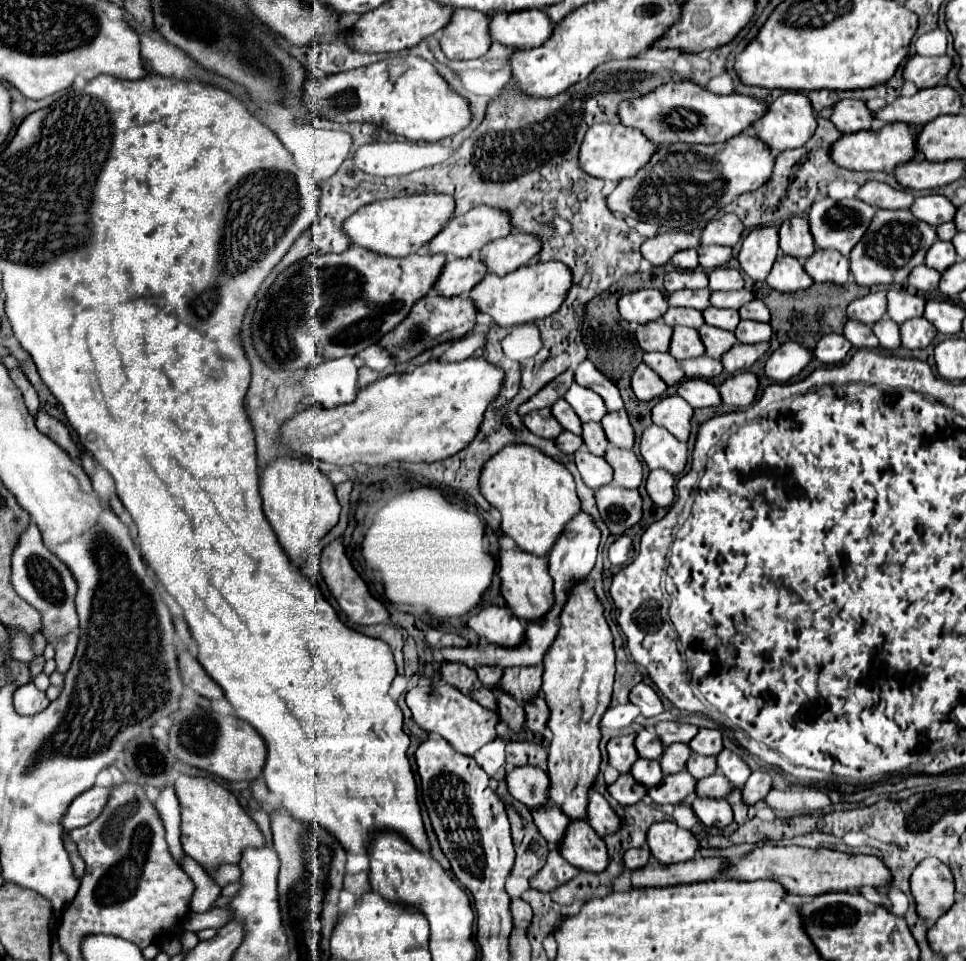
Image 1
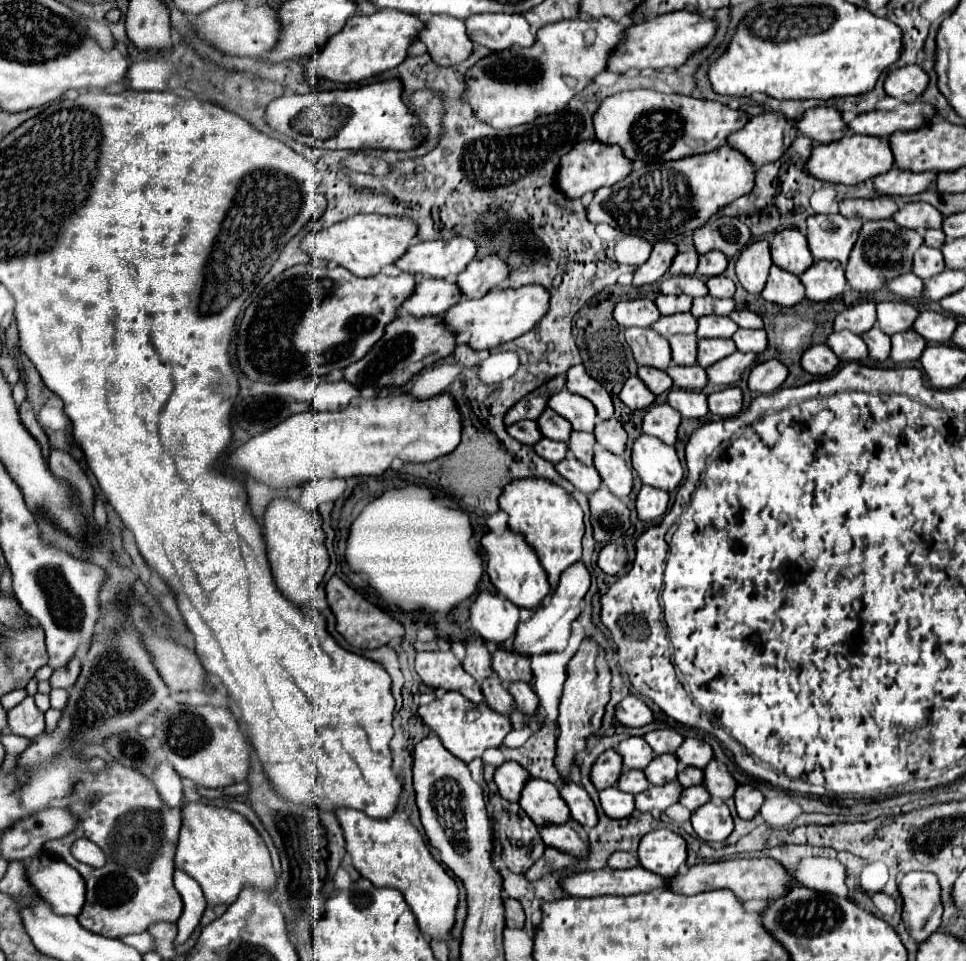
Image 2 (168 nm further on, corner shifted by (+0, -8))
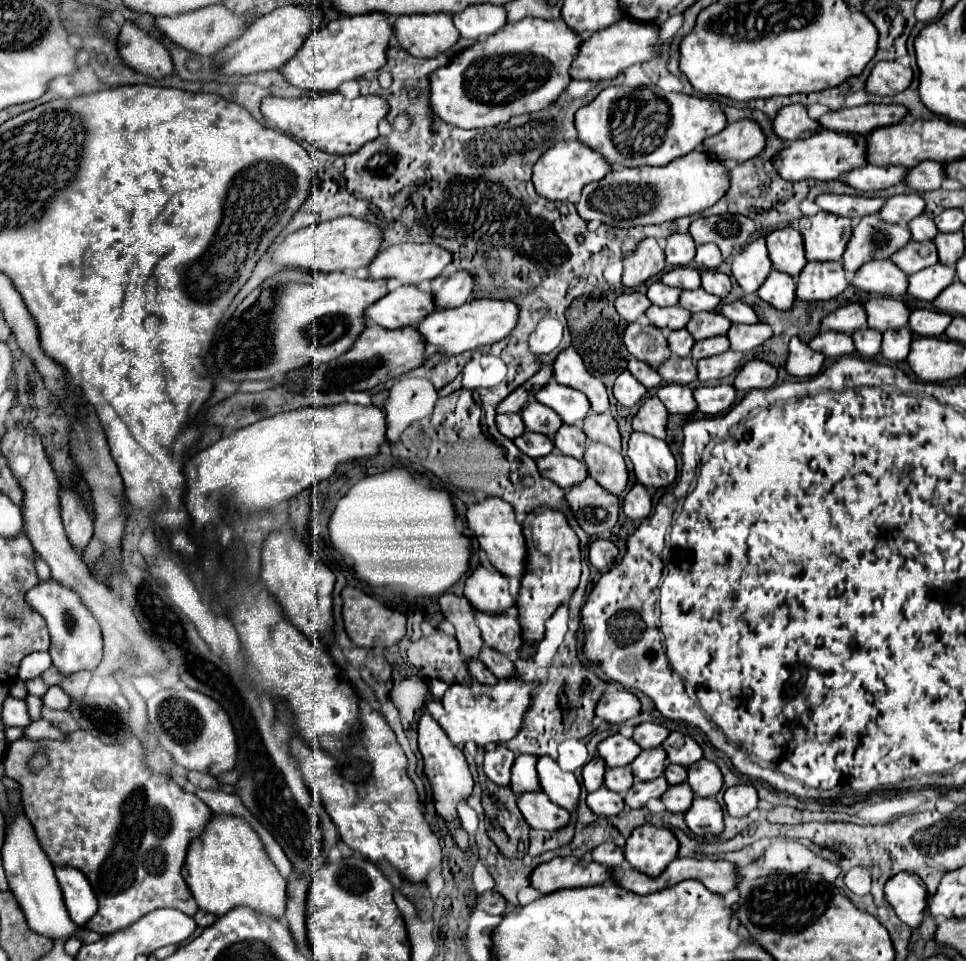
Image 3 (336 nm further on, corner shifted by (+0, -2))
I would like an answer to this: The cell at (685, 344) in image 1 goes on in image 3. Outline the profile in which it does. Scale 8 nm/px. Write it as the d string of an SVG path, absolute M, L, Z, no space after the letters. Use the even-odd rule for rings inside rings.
M682 328L682 330L674 330L674 332L670 332L670 336L668 336L668 344L670 344L670 352L672 352L674 356L686 358L686 356L690 356L694 338L690 336L690 332L688 332L686 328Z

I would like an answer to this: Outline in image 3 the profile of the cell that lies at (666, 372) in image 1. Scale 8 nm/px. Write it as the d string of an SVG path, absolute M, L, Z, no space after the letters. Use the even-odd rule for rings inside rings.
M632 358L632 360L628 362L628 370L630 370L630 374L632 374L638 382L642 382L648 390L650 390L650 388L658 388L658 386L662 384L662 376L658 374L658 370L652 368L652 366L648 366L648 364L644 364L644 362L640 362L640 360L636 360L636 358Z

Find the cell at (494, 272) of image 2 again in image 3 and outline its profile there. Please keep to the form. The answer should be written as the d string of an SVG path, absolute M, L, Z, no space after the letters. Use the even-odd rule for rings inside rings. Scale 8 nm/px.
M454 270L440 274L432 280L432 292L436 300L436 308L454 308L468 300L476 284L476 276L468 270Z

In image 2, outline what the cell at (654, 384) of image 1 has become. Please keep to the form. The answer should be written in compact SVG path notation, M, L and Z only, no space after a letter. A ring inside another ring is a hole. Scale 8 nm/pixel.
M632 376L624 382L624 386L620 390L620 400L630 410L644 410L654 402L654 394L640 382L638 376Z

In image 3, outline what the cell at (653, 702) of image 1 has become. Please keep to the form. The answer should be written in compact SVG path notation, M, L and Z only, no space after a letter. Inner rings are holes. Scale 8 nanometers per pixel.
M610 690L606 692L598 706L596 706L596 714L610 722L610 724L622 724L634 716L640 714L640 700L628 692L628 690Z

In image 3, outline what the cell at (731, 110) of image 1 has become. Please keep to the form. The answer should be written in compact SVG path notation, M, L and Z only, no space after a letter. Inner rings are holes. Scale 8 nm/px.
M608 86L576 112L578 138L592 150L602 152L616 168L664 166L674 158L696 150L706 138L716 136L726 126L728 120L720 110L720 102L664 92L658 86Z

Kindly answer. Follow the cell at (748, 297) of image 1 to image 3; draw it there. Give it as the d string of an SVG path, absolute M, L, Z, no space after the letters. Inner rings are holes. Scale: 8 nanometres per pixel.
M702 288L692 290L692 292L686 290L686 292L682 292L682 296L680 296L680 306L686 308L686 310L690 310L692 314L694 314L694 312L702 312L702 310L716 310L718 304L720 304L720 298L704 292Z

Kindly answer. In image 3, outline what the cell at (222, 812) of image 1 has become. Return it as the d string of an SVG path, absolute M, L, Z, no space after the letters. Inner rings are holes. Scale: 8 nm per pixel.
M212 814L202 834L188 846L182 878L190 886L198 906L216 916L222 916L242 904L274 918L284 916L286 880L280 876L278 868L266 854L256 830L244 818Z

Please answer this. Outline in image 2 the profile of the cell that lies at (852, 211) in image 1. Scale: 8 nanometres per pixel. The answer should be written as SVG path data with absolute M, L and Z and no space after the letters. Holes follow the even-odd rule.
M816 214L806 220L808 248L814 260L838 260L846 264L848 254L862 228L860 218L844 218L842 214Z

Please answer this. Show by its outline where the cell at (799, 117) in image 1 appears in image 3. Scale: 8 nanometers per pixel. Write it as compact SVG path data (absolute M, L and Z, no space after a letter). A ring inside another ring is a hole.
M742 118L728 124L720 134L704 140L704 150L714 152L720 160L746 162L766 148L768 136L756 120Z

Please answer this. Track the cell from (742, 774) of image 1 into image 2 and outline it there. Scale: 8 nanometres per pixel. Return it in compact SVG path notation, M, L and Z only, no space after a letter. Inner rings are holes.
M718 760L708 762L708 766L704 768L702 784L712 798L720 798L720 800L728 800L736 790L736 780L728 772L728 768Z

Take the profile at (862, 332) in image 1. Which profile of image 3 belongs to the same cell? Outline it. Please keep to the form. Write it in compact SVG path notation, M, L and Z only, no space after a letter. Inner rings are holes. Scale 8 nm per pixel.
M824 328L808 342L808 346L812 350L822 352L828 358L840 358L840 356L848 356L848 354L856 352L856 346L854 346L850 334L824 330Z

